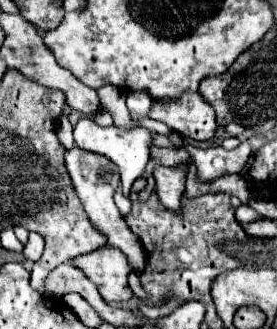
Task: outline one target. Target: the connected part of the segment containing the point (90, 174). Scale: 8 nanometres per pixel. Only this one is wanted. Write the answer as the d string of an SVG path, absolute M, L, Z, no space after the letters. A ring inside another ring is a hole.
M70 148L70 150L66 150L64 160L66 160L68 176L70 176L72 184L74 184L74 192L78 194L88 220L108 238L110 246L120 248L128 256L130 266L132 266L134 272L142 272L144 270L144 260L146 260L146 252L142 248L142 242L128 228L126 220L122 218L122 214L118 212L118 208L114 204L114 192L120 188L118 166L112 160L106 160L106 158L98 156L98 154L86 152L82 148Z

